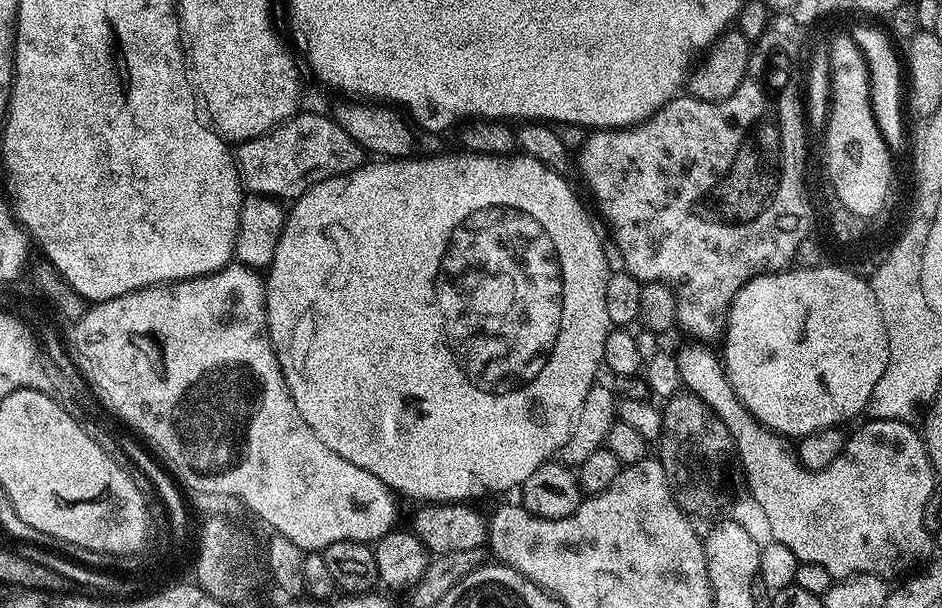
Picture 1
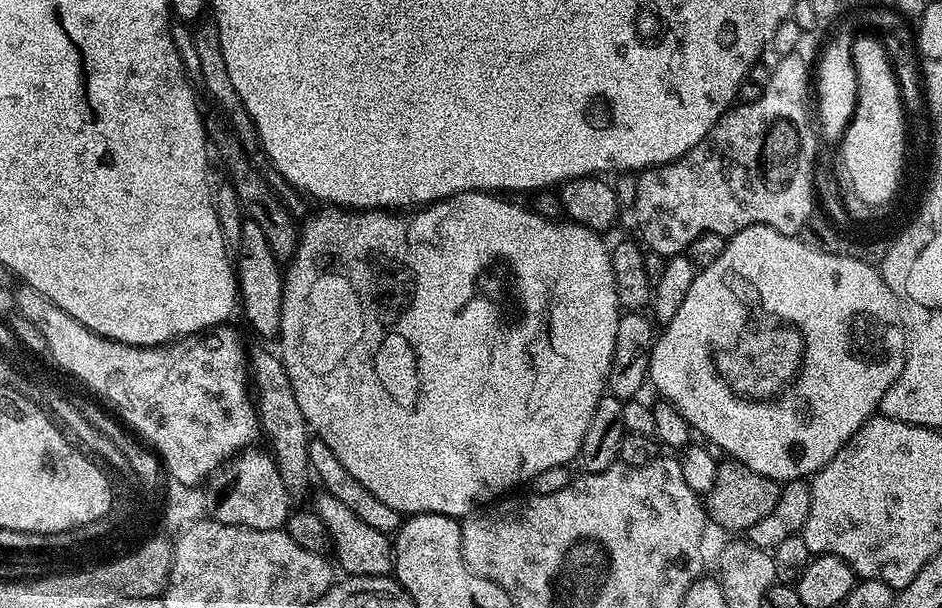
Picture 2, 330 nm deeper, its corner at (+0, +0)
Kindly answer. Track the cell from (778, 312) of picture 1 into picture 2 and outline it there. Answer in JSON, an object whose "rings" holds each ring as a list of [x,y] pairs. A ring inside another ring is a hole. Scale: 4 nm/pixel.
{"rings":[[[765,224],[743,228],[727,241],[722,254],[714,262],[701,267],[695,273],[693,284],[687,291],[682,306],[674,318],[663,325],[661,332],[664,333],[656,336],[656,345],[652,348],[648,367],[651,387],[656,387],[660,391],[659,395],[680,411],[693,433],[700,435],[701,432],[709,445],[717,444],[724,451],[725,457],[750,466],[750,470],[777,482],[803,480],[815,476],[874,415],[886,390],[890,390],[898,374],[902,374],[904,351],[908,345],[906,317],[900,300],[892,293],[890,286],[886,286],[883,275],[877,269],[875,272],[865,260],[850,255],[822,253],[821,250],[812,249],[800,238],[782,234]]]}

